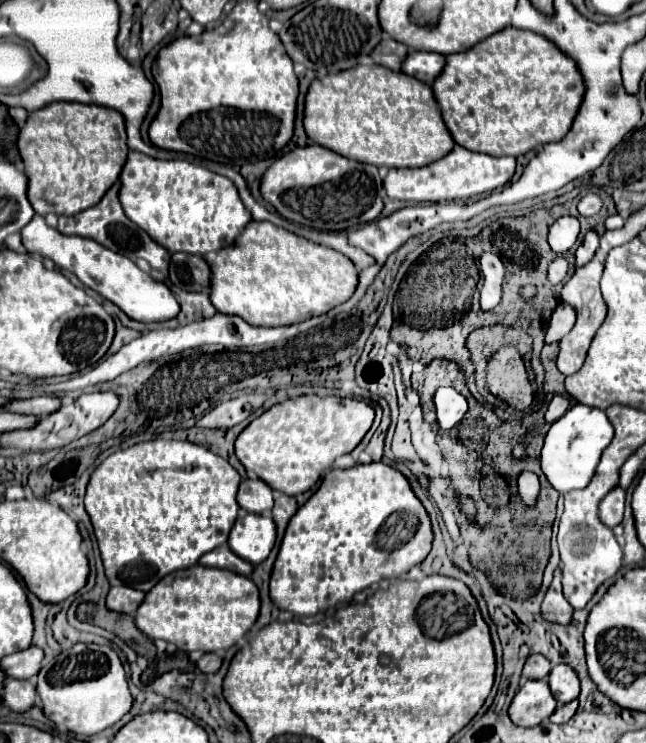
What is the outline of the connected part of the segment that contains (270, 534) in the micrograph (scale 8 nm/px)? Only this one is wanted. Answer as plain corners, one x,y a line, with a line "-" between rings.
247,513
239,517
229,533
229,549
251,565
267,559
275,545
275,523
269,515

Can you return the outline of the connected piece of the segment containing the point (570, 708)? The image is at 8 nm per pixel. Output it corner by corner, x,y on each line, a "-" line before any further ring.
577,701
559,705
559,707
555,709
555,713
549,717
549,721
551,721
551,723
567,723
567,721
573,717
575,711
577,711

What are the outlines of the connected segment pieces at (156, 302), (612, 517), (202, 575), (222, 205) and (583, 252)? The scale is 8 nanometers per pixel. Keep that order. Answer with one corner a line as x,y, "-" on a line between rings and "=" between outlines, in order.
35,215
29,225
25,225
25,229
21,231
21,241
29,253
47,257
59,269
75,273
83,285
115,303
129,319
151,323
173,319
179,313
179,305
165,283
155,281
147,273
143,273
131,259
101,247
93,239
85,239
79,235
61,235
57,229
49,227
41,215
=
615,487
613,491
609,491
601,503
599,503
599,519
607,525
607,527
615,527
619,525
621,517
623,517
623,505
625,505
625,491
=
193,565
165,575
135,613
135,625
149,639
175,643
183,651
221,651
241,639
259,615
259,591
255,583
227,569
=
129,151
119,181
119,201
125,215
169,253
217,253
229,247
249,223
249,211
243,207
233,181
189,161
153,159
=
587,231
583,243
579,245
579,249
577,249
577,253
575,253
575,257
577,257
577,265
585,265
585,263
589,263
589,261
593,259
597,247
599,247
599,235
597,235
595,231

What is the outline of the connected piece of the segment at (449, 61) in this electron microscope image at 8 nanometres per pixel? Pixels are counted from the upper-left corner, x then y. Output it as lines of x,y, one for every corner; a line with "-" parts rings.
505,27
467,51
447,55
445,69
441,71
441,77
433,81
431,89
453,141
469,151
487,153
493,157
519,157
537,145
561,141
561,137
569,131
573,113
577,113
581,93
585,91
575,61
565,57
545,37
515,27

